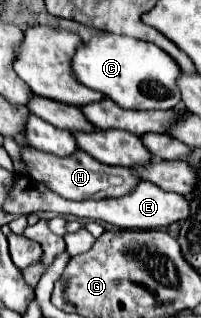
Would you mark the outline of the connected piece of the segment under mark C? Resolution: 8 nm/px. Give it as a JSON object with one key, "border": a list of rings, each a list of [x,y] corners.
{"border":[[[101,32],[93,36],[89,42],[83,42],[71,62],[73,68],[73,78],[81,82],[83,86],[101,92],[103,96],[111,98],[117,106],[121,108],[131,108],[131,110],[171,110],[179,104],[181,94],[177,90],[177,74],[179,66],[173,64],[173,58],[165,54],[161,48],[157,48],[151,42],[137,40],[133,36],[123,36],[123,34],[113,34],[113,32]]]}

